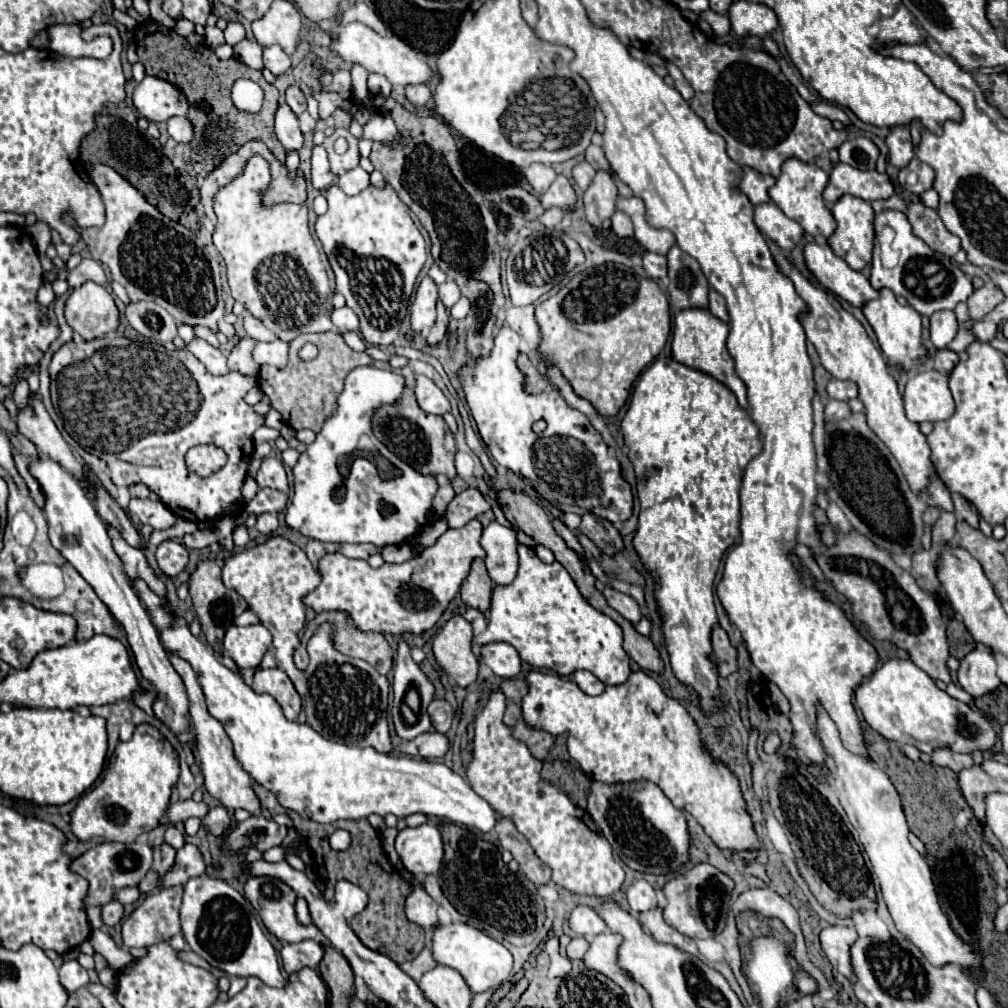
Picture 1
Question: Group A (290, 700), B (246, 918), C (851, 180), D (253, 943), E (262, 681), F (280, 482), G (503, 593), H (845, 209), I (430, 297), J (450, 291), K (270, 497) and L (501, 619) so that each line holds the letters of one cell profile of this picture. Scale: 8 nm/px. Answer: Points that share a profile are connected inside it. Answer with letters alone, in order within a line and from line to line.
A E
B D
C
F
G L
H
I
J
K

